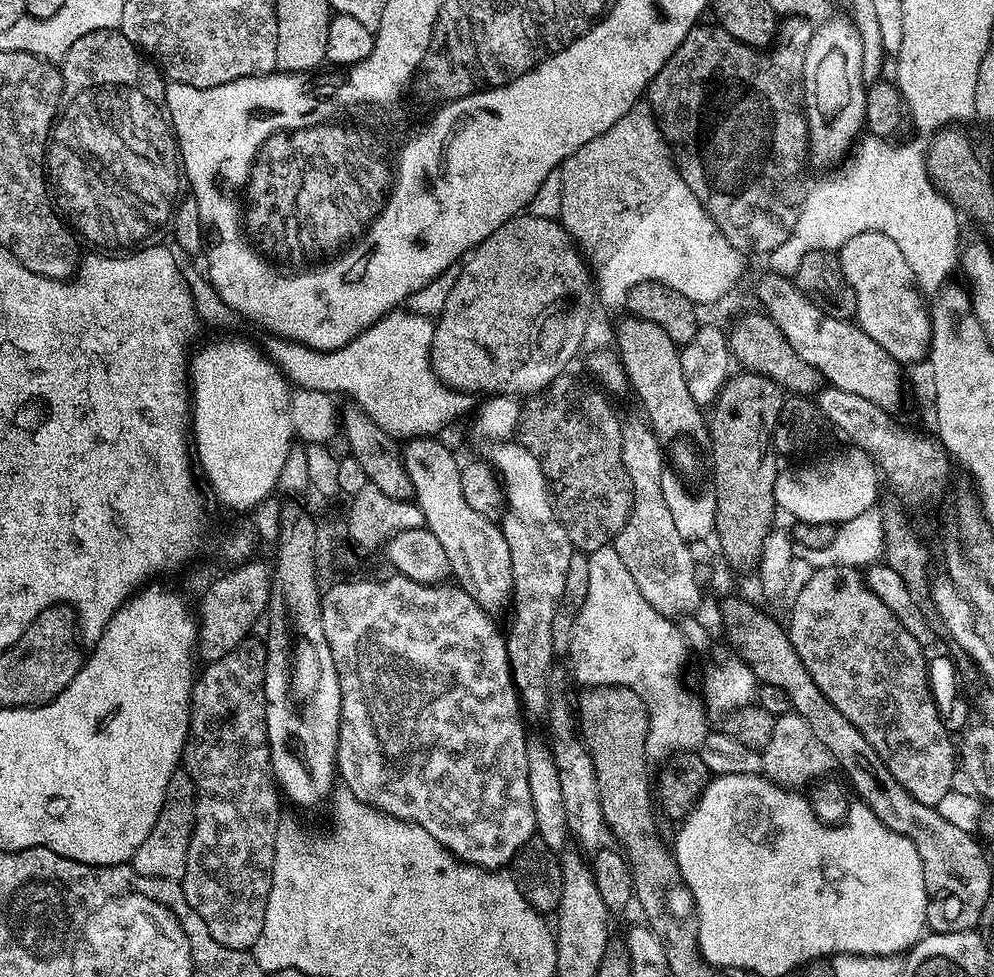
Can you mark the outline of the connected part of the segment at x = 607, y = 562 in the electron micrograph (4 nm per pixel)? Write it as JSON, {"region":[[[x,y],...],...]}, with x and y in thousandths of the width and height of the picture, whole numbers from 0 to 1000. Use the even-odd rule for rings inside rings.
{"region":[[[618,559],[603,561],[592,566],[594,575],[594,596],[590,604],[590,616],[586,616],[586,624],[577,637],[577,649],[573,653],[570,670],[575,671],[575,688],[579,696],[589,705],[605,704],[611,700],[625,700],[638,706],[648,715],[652,723],[652,754],[650,768],[653,779],[671,779],[682,770],[703,767],[704,762],[712,754],[713,730],[710,721],[688,701],[688,679],[694,672],[694,664],[688,656],[688,648],[679,643],[677,636],[668,631],[650,612],[646,612],[646,604],[642,604],[642,596],[634,592],[634,583],[622,571],[622,563]]]}

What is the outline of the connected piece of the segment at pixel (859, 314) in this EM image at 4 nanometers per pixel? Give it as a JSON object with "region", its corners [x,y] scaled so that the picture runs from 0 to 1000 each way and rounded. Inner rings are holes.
{"region":[[[859,240],[843,255],[843,261],[847,280],[851,280],[851,289],[859,297],[860,331],[906,374],[929,369],[938,354],[936,311],[903,251],[891,240]]]}

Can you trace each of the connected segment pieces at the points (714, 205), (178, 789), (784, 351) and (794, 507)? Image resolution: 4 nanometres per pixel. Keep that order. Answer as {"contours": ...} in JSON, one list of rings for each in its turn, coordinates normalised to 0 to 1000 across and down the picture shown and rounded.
{"contours":[[[[794,16],[786,19],[783,25],[784,40],[780,42],[772,51],[756,49],[754,45],[748,45],[745,41],[733,35],[729,29],[721,27],[719,24],[701,24],[699,29],[686,39],[682,51],[674,55],[670,68],[662,72],[662,76],[656,85],[653,86],[650,95],[651,105],[656,107],[656,117],[660,120],[660,127],[664,131],[664,136],[668,138],[676,153],[676,162],[680,165],[680,172],[686,178],[686,186],[698,194],[698,203],[706,207],[706,211],[712,214],[714,223],[730,240],[730,244],[738,253],[747,258],[761,256],[766,260],[778,258],[791,244],[795,244],[795,235],[799,235],[799,227],[803,227],[805,209],[809,206],[811,187],[809,188],[809,166],[814,165],[813,159],[813,120],[810,119],[807,110],[807,91],[809,88],[809,64],[811,63],[811,51],[815,47],[815,39],[819,32],[819,25],[812,16]]],[[[184,784],[171,792],[171,805],[167,805],[167,817],[163,821],[163,829],[159,833],[159,841],[155,841],[155,850],[139,866],[133,875],[131,886],[139,896],[156,901],[184,902],[187,895],[187,874],[191,870],[191,858],[197,844],[197,802]]],[[[772,321],[753,322],[743,324],[738,332],[740,334],[737,340],[734,340],[732,344],[732,354],[739,372],[741,368],[745,373],[743,375],[745,378],[762,381],[764,385],[775,387],[790,402],[811,406],[824,402],[827,396],[825,380],[803,364],[799,354],[795,354],[787,338],[783,338],[781,331]]],[[[852,456],[838,467],[829,467],[818,475],[782,482],[779,493],[781,519],[786,525],[794,524],[798,533],[835,534],[842,538],[849,533],[875,522],[882,515],[881,503],[887,499],[882,475],[860,456]]]]}

